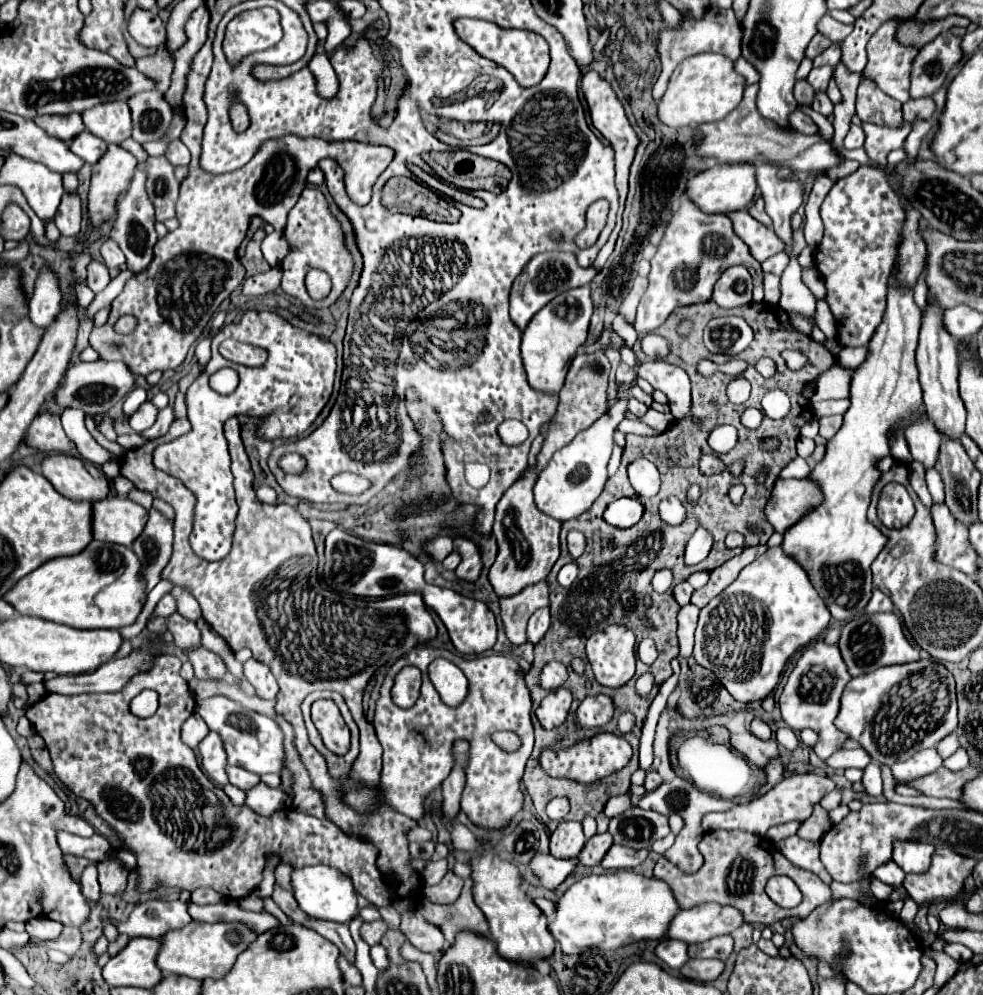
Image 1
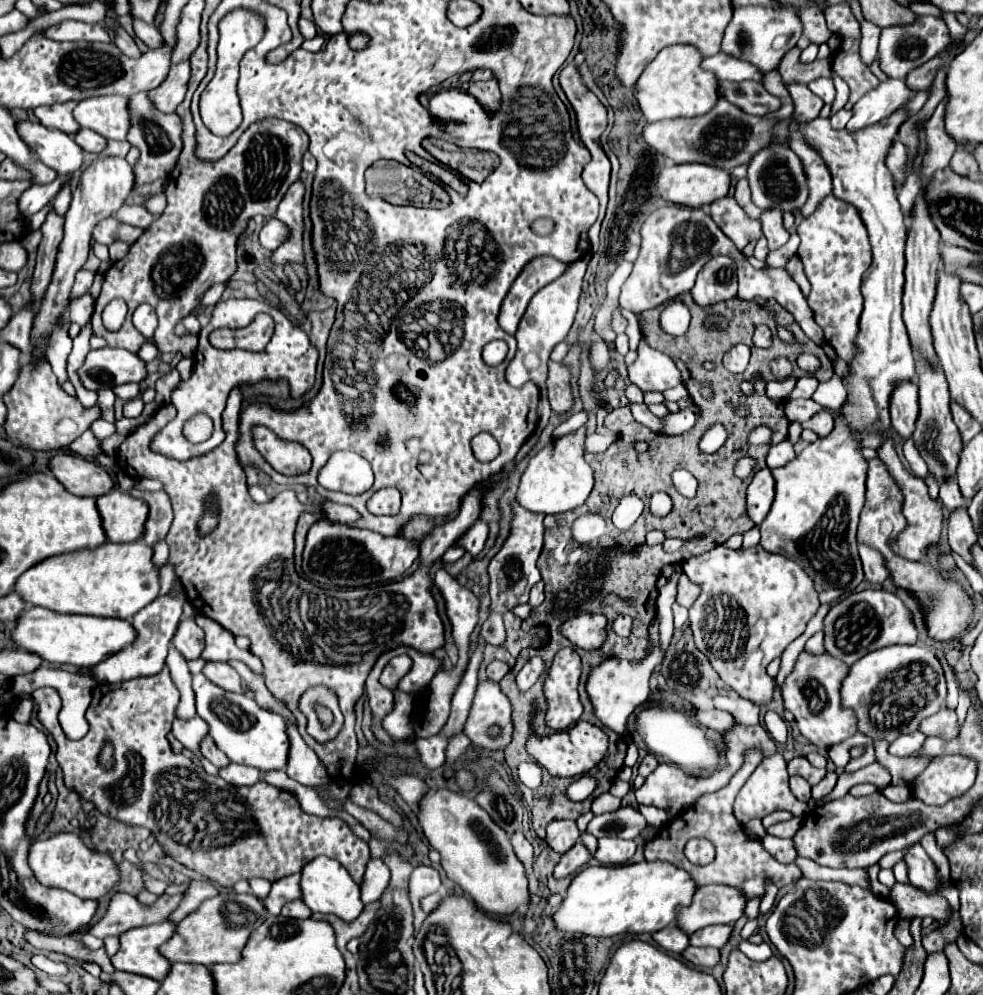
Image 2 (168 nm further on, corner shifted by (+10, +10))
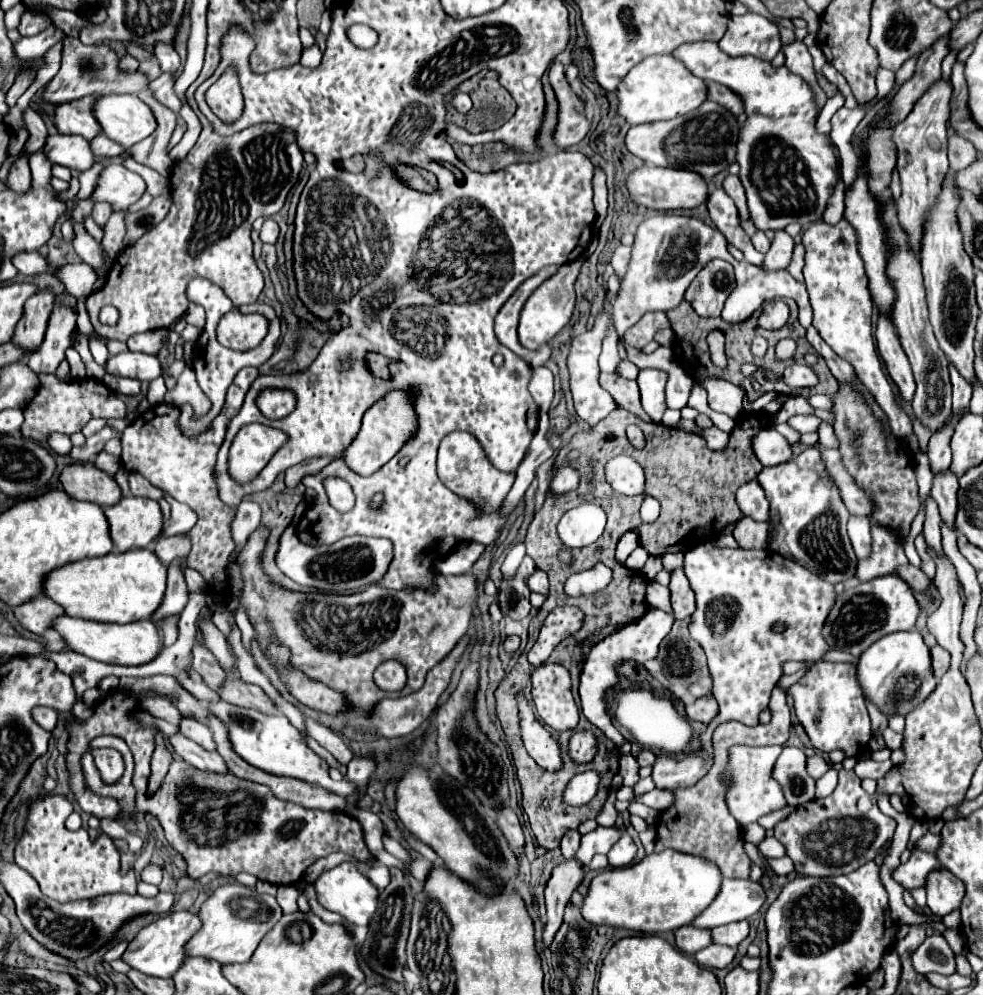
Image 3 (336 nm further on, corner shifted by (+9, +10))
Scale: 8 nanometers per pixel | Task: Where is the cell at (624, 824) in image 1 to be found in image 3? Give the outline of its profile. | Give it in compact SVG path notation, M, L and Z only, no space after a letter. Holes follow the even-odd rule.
M597 825L595 831L589 831L581 837L581 847L577 851L577 861L583 863L585 867L589 865L591 857L597 853L607 853L613 843L617 843L621 839L621 829L619 827L601 827Z

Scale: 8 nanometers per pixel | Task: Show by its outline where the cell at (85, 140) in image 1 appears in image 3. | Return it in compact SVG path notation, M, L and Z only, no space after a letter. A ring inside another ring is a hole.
M103 133L93 137L89 143L91 143L91 151L93 151L95 159L105 159L105 157L115 157L115 155L123 155L125 153L125 149L121 149L121 145L117 145L115 141L111 141Z

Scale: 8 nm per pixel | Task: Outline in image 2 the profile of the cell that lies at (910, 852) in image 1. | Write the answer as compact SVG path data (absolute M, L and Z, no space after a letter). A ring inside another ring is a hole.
M916 843L910 853L904 859L908 863L908 877L914 887L918 887L924 893L936 893L940 891L940 877L934 861L926 855L920 843Z

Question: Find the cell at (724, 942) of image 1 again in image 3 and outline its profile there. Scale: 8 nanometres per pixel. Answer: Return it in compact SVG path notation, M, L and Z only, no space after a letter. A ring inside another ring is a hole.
M739 921L739 923L729 923L729 925L721 925L711 929L711 939L713 943L719 945L727 945L727 947L737 947L749 933L749 923L747 921Z

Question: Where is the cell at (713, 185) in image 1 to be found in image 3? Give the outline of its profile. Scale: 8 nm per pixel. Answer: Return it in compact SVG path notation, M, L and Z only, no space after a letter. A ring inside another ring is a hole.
M641 167L633 171L627 177L627 187L635 203L657 209L657 211L669 211L669 209L695 209L701 203L707 203L709 199L709 185L707 181L687 169L673 169L673 167Z

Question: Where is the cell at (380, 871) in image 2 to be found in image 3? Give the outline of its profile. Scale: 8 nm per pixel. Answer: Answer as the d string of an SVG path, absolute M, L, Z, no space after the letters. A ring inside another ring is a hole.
M375 861L375 865L365 873L369 879L371 879L371 883L381 891L387 883L390 883L390 873L387 871L387 867L383 865L383 863L379 863L379 861Z

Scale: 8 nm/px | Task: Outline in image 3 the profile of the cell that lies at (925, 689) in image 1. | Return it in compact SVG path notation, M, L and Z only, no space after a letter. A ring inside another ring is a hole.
M917 631L911 633L891 633L891 637L881 637L867 649L857 663L857 681L861 685L863 697L889 715L909 715L915 711L937 687L933 675L931 653Z

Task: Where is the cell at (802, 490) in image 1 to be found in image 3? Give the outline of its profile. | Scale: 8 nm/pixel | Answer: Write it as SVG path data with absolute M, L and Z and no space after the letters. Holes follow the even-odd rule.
M753 479L749 483L745 483L739 491L737 491L737 505L739 509L755 519L755 521L767 521L767 513L769 513L769 501L765 497L763 487Z

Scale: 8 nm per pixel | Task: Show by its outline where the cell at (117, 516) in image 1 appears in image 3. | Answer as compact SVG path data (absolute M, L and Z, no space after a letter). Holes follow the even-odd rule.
M123 497L119 503L109 505L103 511L105 511L105 517L109 521L111 539L113 539L113 545L117 551L129 551L135 547L149 547L159 537L159 533L163 529L163 517L161 517L159 503L153 499Z

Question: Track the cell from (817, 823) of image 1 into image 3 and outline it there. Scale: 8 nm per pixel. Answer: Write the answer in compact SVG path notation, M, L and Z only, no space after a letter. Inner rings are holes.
M785 747L779 755L773 777L781 783L787 803L807 803L815 795L815 781L807 775L805 753L799 747Z

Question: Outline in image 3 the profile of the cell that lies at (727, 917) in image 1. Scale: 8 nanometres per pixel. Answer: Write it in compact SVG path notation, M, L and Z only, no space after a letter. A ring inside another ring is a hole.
M723 879L719 895L701 911L693 925L699 929L713 929L733 921L743 921L759 911L765 901L765 891L759 883L743 879Z

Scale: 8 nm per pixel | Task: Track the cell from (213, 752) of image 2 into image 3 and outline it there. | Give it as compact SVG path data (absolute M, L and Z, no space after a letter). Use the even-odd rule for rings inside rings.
M187 717L187 721L183 721L183 725L181 725L181 733L183 733L187 739L199 743L199 745L201 745L203 749L207 749L207 751L215 751L215 749L217 749L217 747L215 747L215 741L213 741L213 735L211 735L211 729L209 729L207 725L195 721L195 719L189 719L189 717Z

